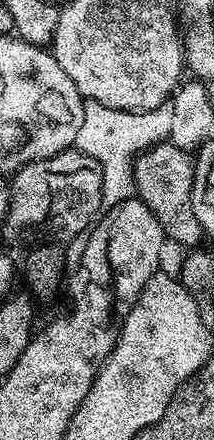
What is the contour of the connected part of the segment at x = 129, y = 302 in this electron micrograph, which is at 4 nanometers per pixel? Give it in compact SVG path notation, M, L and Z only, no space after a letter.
M135 198L135 208L127 212L117 212L112 205L107 214L121 214L121 216L107 216L109 222L107 254L109 268L115 280L115 284L113 283L114 311L118 317L125 318L131 312L132 306L136 304L149 278L158 271L163 244L165 245L167 239L156 216L138 198Z

